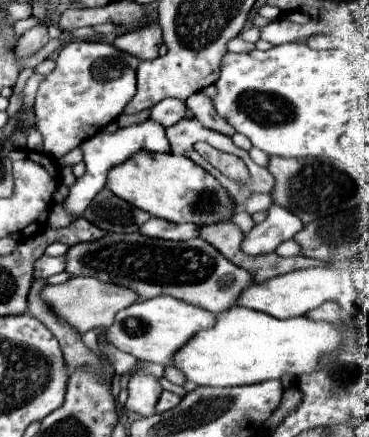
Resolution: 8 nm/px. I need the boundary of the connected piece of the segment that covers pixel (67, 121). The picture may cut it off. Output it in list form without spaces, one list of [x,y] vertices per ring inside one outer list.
[[[70,41],[66,43],[56,55],[56,67],[46,79],[40,83],[36,93],[36,129],[44,139],[44,153],[52,159],[64,157],[68,151],[76,149],[82,141],[90,139],[92,135],[100,133],[106,125],[110,125],[126,107],[126,103],[136,93],[136,69],[140,59],[116,49],[104,41]]]

